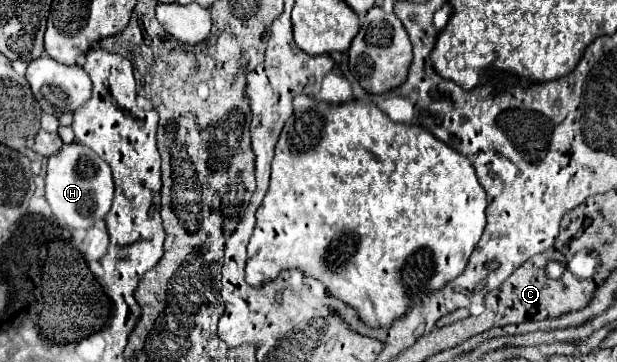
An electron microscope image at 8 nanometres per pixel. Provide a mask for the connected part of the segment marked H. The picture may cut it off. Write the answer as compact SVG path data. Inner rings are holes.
M82 143L62 145L58 153L48 157L46 167L46 199L52 207L54 217L64 227L88 229L96 221L104 219L112 207L114 179L110 165L100 159L90 147Z

